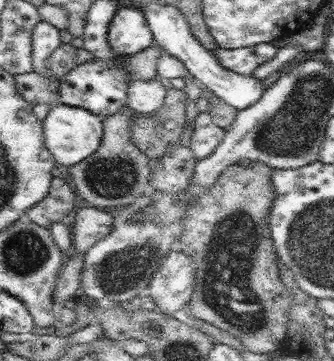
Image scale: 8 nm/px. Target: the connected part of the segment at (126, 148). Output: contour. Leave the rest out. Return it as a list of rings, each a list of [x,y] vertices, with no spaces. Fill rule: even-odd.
[[[124,104],[116,114],[103,118],[103,137],[94,154],[69,167],[74,190],[86,204],[97,209],[121,208],[134,204],[151,187],[152,164],[149,157],[134,144],[130,125],[136,119],[134,112]]]

